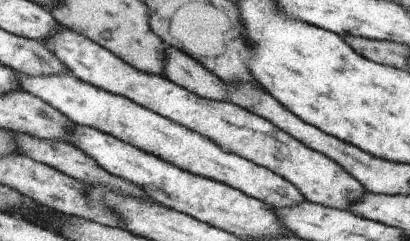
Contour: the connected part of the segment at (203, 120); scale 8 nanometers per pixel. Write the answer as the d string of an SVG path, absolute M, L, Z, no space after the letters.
M63 25L53 38L44 42L55 52L59 60L63 60L63 64L71 73L83 82L126 96L137 104L214 140L227 152L235 153L277 172L287 182L291 182L303 194L305 201L311 204L347 211L351 202L359 200L367 192L353 176L349 176L341 166L335 164L335 161L315 152L314 149L307 148L277 128L270 120L257 116L238 104L203 98L167 76L147 74L131 66L114 52L103 48L103 45L87 38L82 32L73 32L71 28L65 28Z

